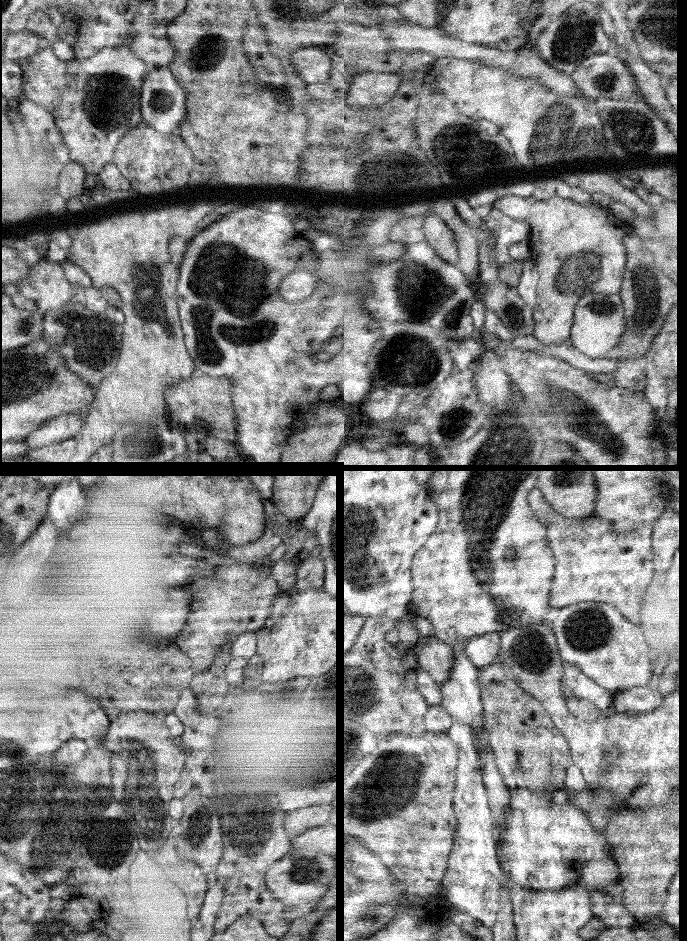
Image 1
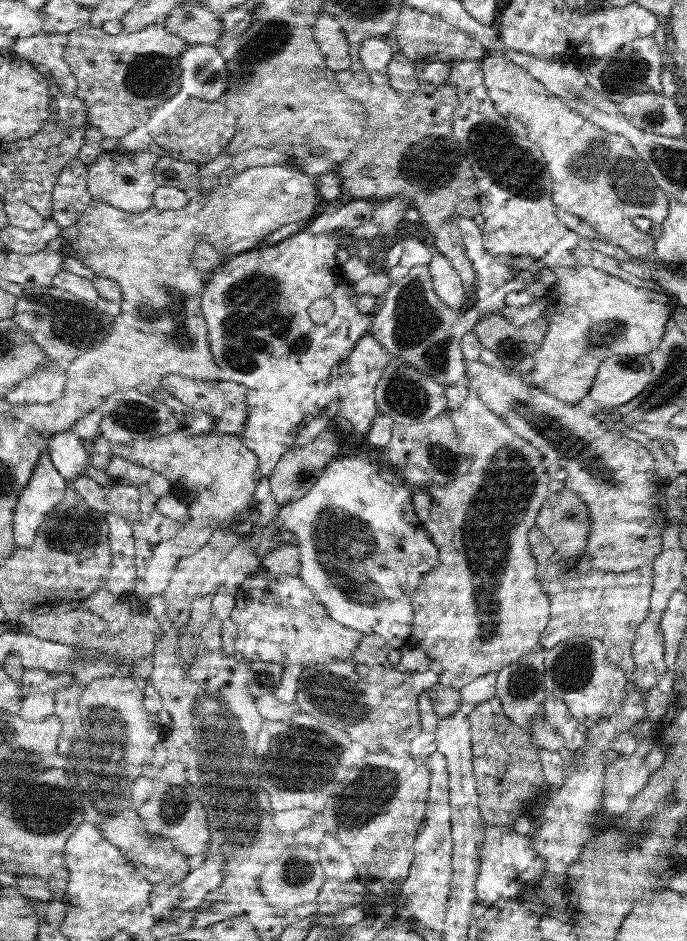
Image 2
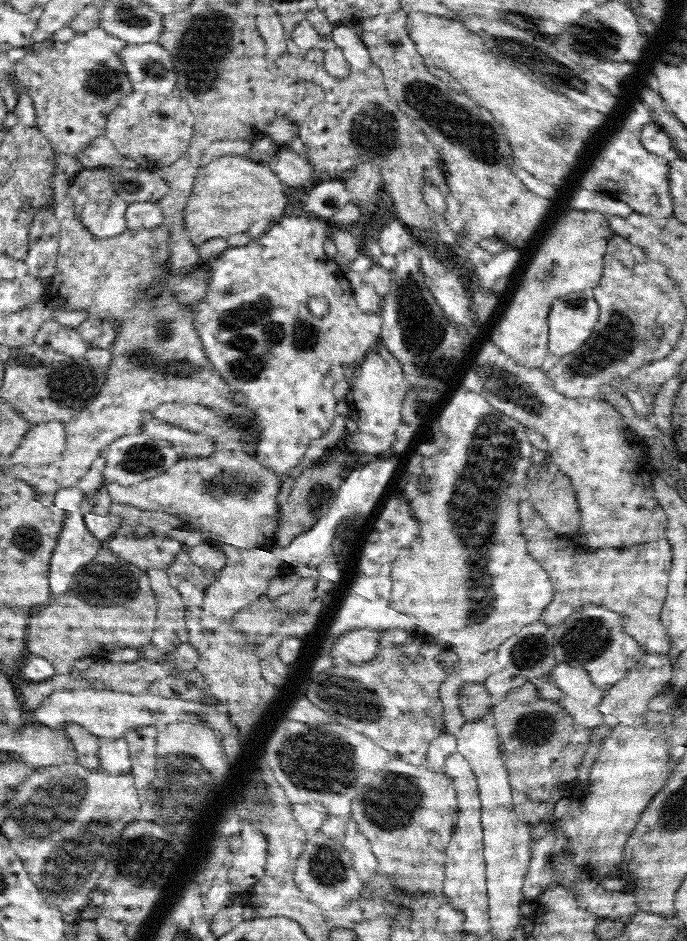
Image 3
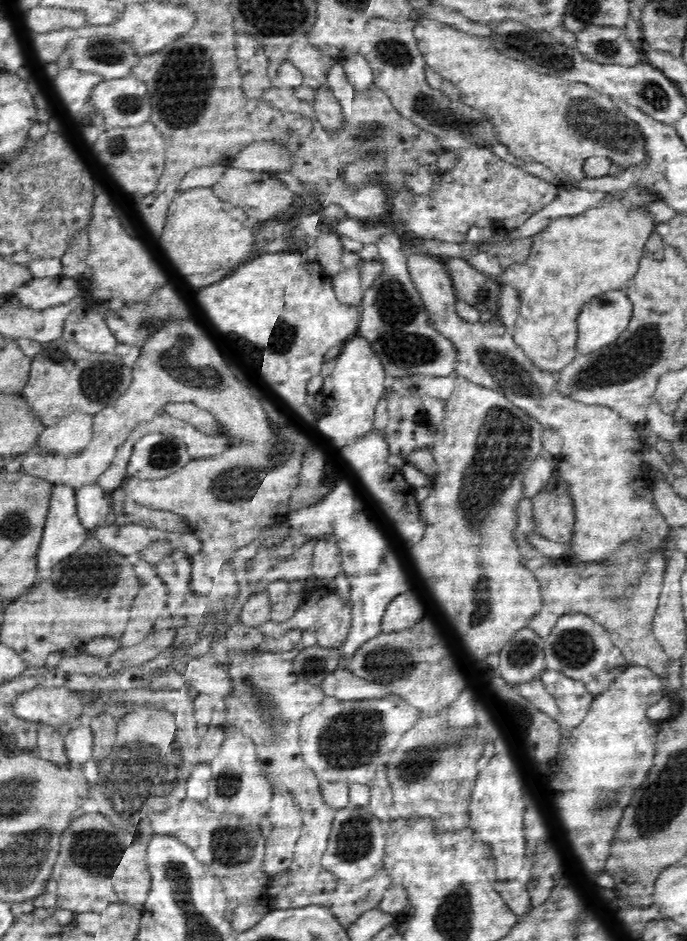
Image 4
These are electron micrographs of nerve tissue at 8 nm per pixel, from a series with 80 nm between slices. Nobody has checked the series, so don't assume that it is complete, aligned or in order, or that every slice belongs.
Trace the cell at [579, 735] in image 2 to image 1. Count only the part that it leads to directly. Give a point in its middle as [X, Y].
[575, 681]

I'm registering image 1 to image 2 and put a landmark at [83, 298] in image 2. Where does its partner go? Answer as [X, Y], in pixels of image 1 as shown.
[97, 310]

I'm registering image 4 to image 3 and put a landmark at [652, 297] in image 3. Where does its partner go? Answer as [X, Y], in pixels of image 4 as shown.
[683, 298]

